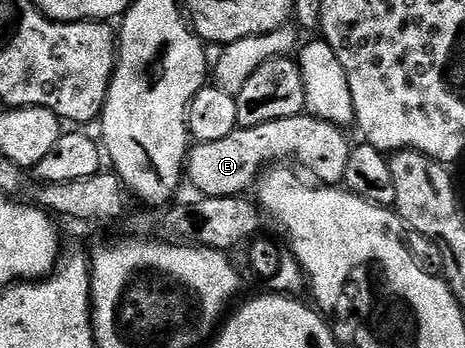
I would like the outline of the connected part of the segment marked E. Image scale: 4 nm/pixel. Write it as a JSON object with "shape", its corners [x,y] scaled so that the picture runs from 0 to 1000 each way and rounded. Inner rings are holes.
{"shape":[[[647,328],[632,339],[598,339],[598,351],[572,351],[563,362],[520,368],[510,362],[486,397],[469,408],[424,411],[404,440],[400,463],[400,517],[424,540],[432,566],[441,563],[525,563],[538,532],[578,477],[596,466],[628,466],[637,457],[654,483],[665,483],[697,534],[723,534],[738,520],[744,500],[744,466],[753,457],[759,417],[740,394],[742,371],[727,356],[712,356],[669,328]]]}

